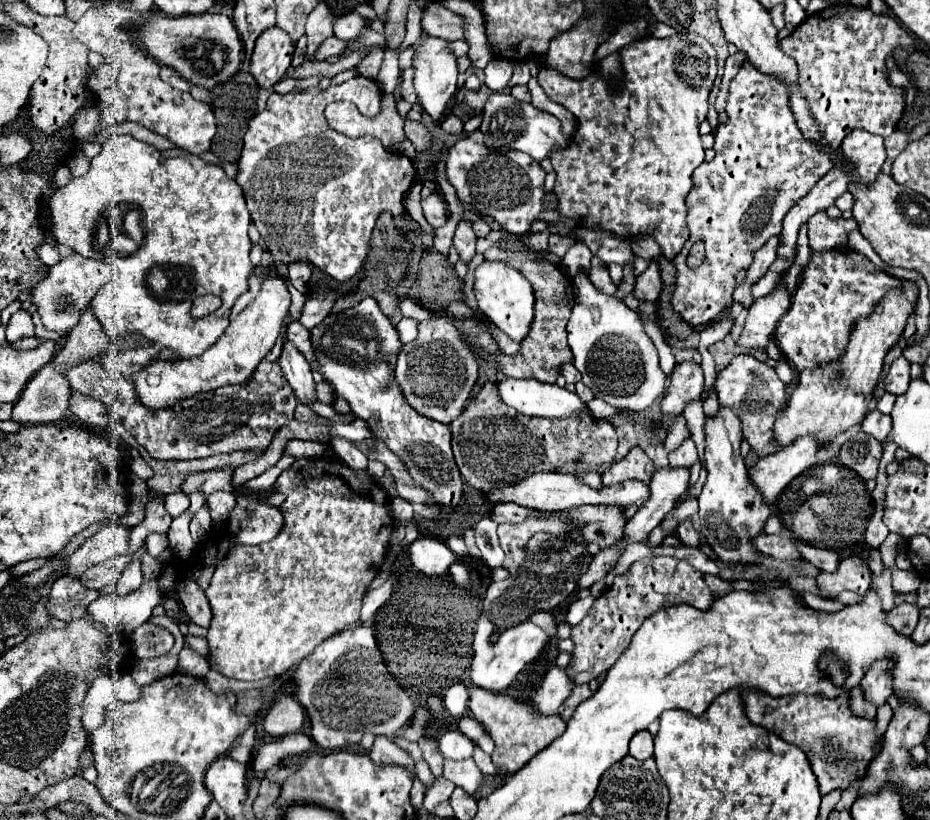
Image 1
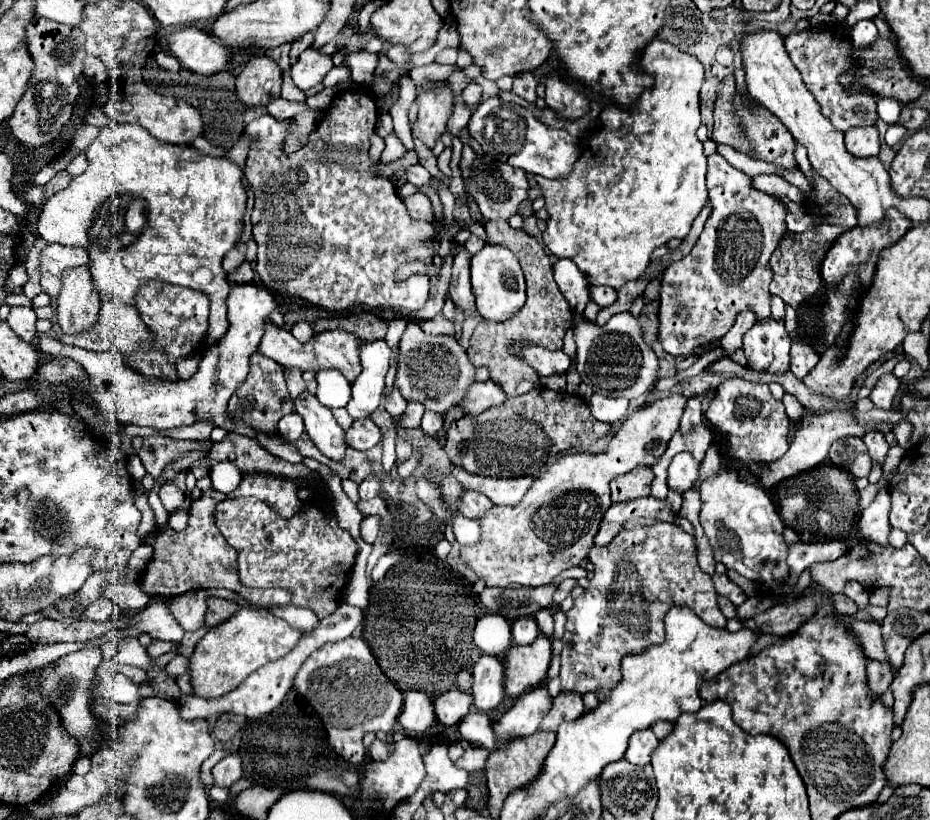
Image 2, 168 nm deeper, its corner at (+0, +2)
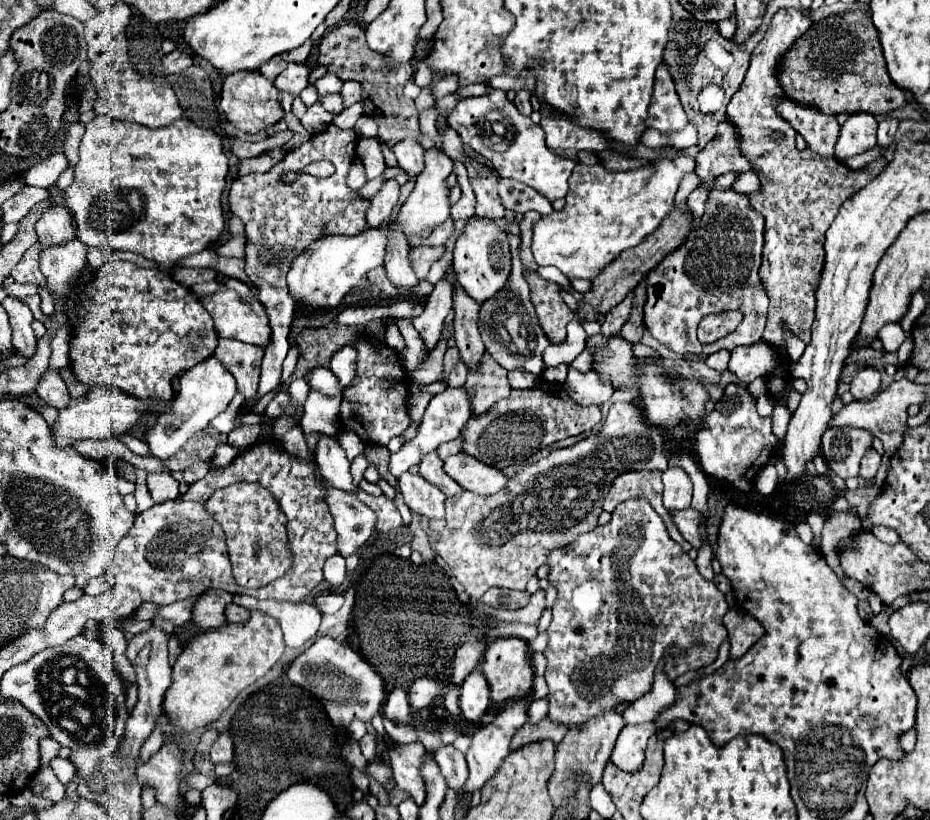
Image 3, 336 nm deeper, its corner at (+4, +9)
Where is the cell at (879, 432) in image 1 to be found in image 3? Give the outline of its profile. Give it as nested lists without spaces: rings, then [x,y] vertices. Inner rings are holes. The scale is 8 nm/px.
[[[871,447],[865,453],[865,457],[861,459],[861,473],[859,473],[859,477],[863,477],[865,481],[871,481],[875,477],[875,473],[877,473],[879,465],[881,465],[881,455]]]

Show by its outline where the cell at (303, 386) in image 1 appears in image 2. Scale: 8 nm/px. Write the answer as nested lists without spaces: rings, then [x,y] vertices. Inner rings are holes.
[[[303,392],[297,400],[297,414],[301,414],[305,422],[305,432],[319,448],[321,454],[331,458],[333,462],[341,462],[345,458],[347,442],[345,432],[333,418],[331,410],[325,408],[313,394]]]

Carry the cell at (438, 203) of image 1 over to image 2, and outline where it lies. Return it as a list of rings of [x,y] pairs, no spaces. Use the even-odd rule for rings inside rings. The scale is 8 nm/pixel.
[[[415,192],[413,196],[403,198],[403,204],[405,204],[405,208],[407,208],[407,214],[409,214],[413,220],[431,220],[431,218],[433,218],[431,200],[429,200],[425,194]]]

